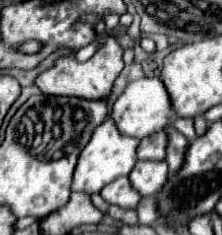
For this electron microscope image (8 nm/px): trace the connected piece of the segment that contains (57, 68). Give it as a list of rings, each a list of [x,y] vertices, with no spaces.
[[[108,38],[106,44],[88,60],[88,62],[78,62],[74,58],[74,52],[70,56],[58,58],[58,62],[54,64],[52,70],[44,72],[38,76],[36,86],[50,96],[76,96],[76,98],[84,98],[84,100],[102,100],[110,94],[114,80],[118,78],[118,74],[124,68],[124,60],[122,60],[122,48],[114,38]]]

